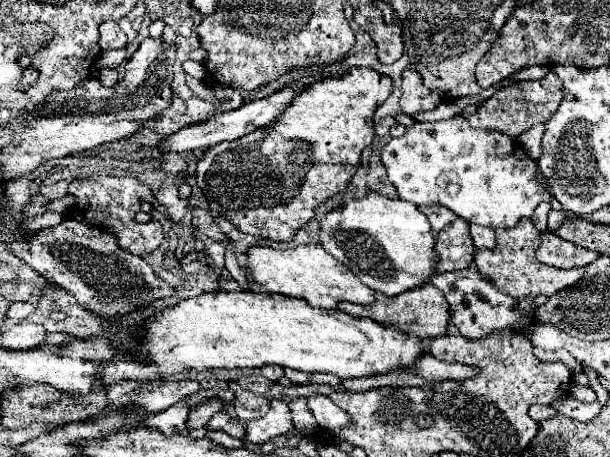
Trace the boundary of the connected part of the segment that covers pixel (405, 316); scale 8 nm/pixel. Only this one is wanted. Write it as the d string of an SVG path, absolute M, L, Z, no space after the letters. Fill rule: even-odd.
M427 283L425 287L415 287L415 291L405 291L395 297L385 297L385 295L377 293L375 303L371 303L369 307L345 303L345 301L339 303L337 307L355 317L369 317L383 325L397 325L401 331L415 335L419 339L443 335L447 329L447 321L449 321L449 303L445 303L445 297L441 295L441 291L437 291L437 287L433 287L431 283Z

